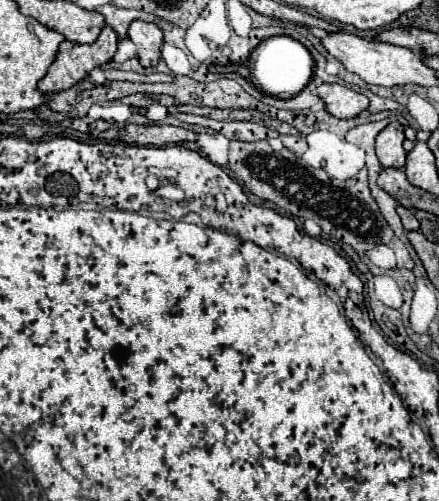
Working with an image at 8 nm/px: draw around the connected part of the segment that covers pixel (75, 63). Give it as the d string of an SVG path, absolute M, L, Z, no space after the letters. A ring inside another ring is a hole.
M105 26L93 44L77 44L65 40L59 46L55 62L39 80L39 90L55 94L71 88L73 84L83 80L93 68L107 64L117 52L117 42L119 38L111 26Z

